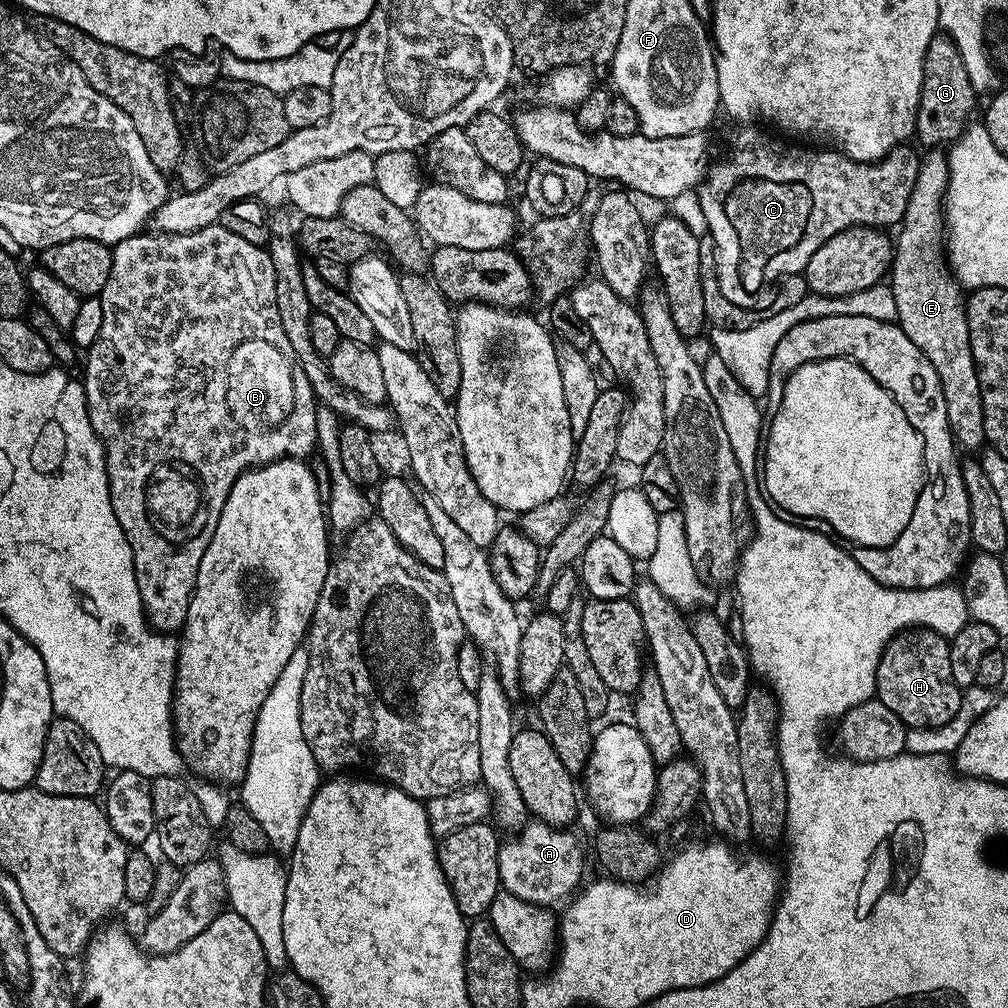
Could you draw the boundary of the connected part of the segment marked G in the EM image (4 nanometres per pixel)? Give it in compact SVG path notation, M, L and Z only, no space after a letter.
M933 36L926 50L924 59L924 77L920 101L916 111L915 139L920 139L925 149L936 150L940 144L948 144L956 140L964 132L972 111L976 108L978 93L970 82L970 74L966 74L966 66L962 63L962 54L958 54L958 46L948 36Z

